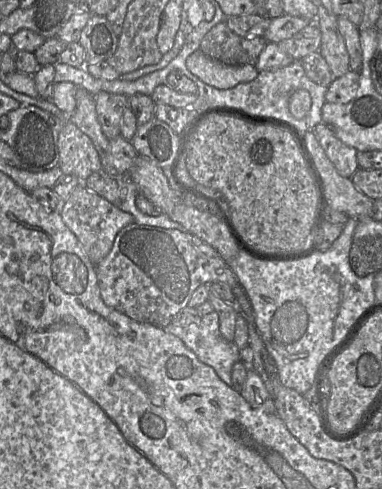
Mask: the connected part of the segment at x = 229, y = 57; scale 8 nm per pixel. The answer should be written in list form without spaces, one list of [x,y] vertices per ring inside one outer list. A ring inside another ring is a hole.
[[[226,20],[212,27],[203,37],[199,50],[213,60],[226,65],[254,65],[264,49],[267,41],[264,37],[241,37],[234,33],[227,25]]]

